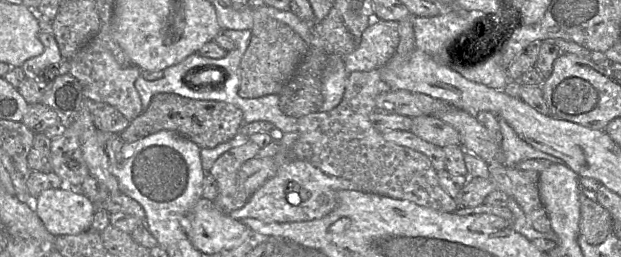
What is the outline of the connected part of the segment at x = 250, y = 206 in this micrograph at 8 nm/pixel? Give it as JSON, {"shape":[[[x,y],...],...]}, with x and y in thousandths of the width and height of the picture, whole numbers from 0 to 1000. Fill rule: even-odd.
{"shape":[[[478,514],[448,525],[449,584],[438,611],[446,646],[444,677],[417,728],[390,809],[377,817],[369,833],[374,852],[388,860],[393,848],[409,848],[425,868],[488,864],[517,852],[543,805],[541,755],[544,743],[578,743],[578,724],[572,712],[552,693],[527,681],[501,634],[477,619],[470,603],[469,572],[478,537]],[[483,735],[498,751],[496,774],[488,786],[483,782],[480,798],[467,794],[462,778],[462,759],[475,747],[480,751]],[[515,759],[527,770],[525,794],[515,798],[512,790]]]}

